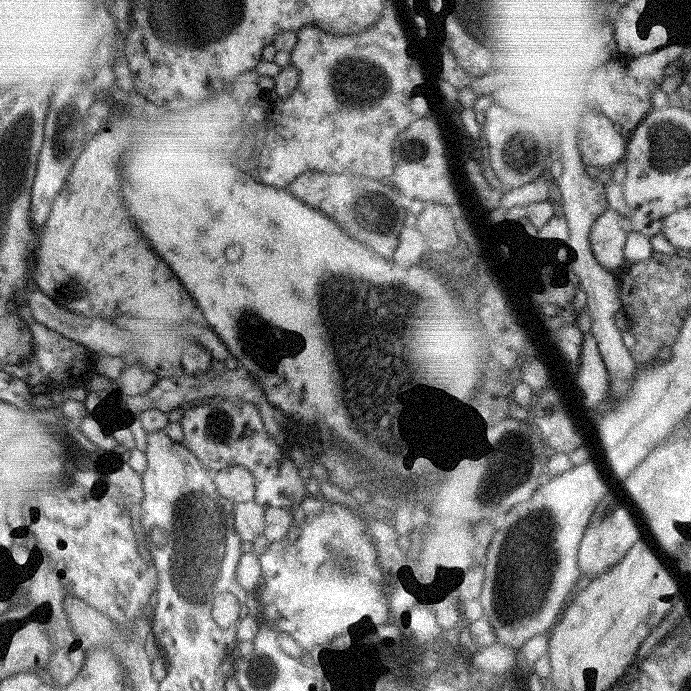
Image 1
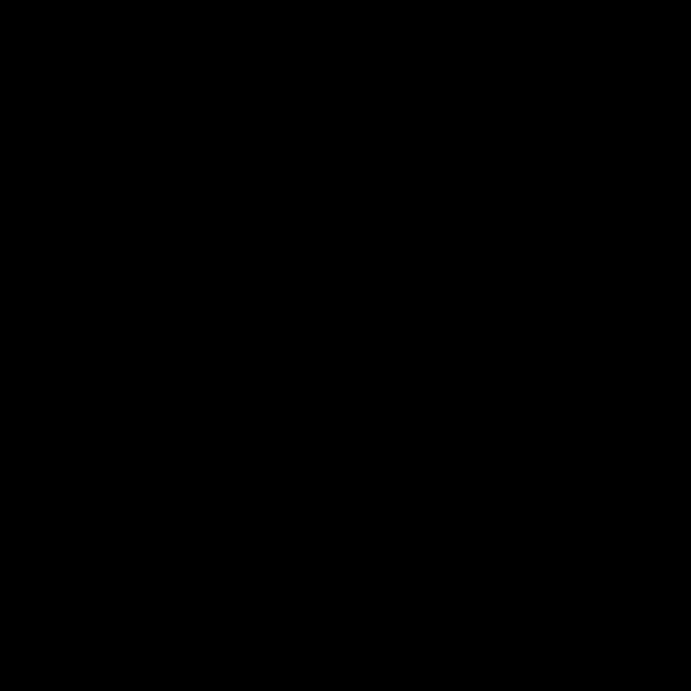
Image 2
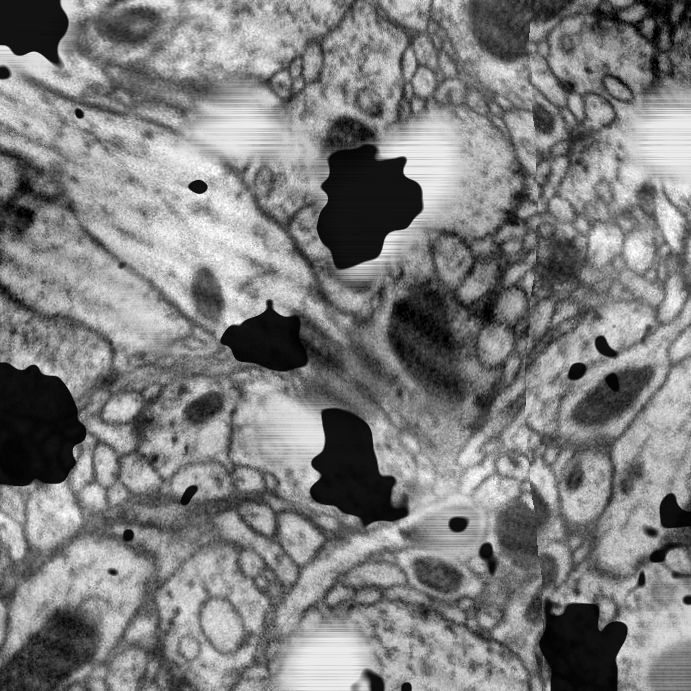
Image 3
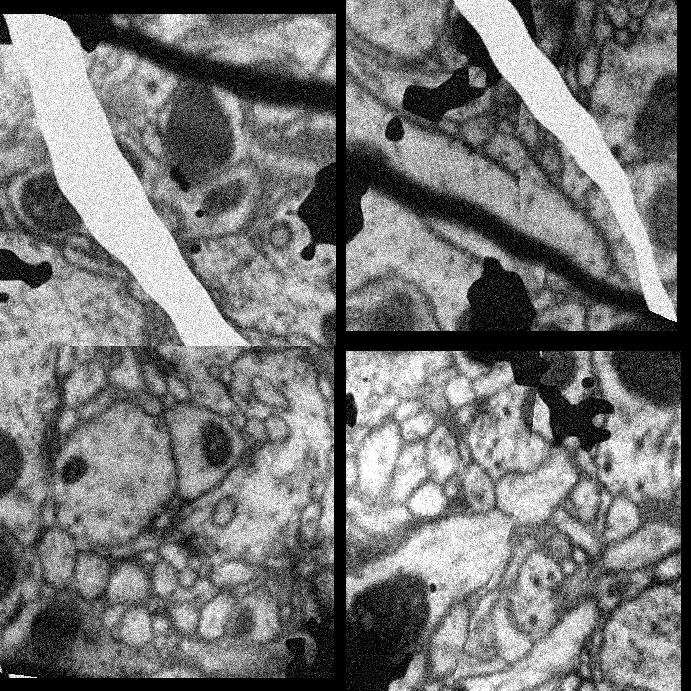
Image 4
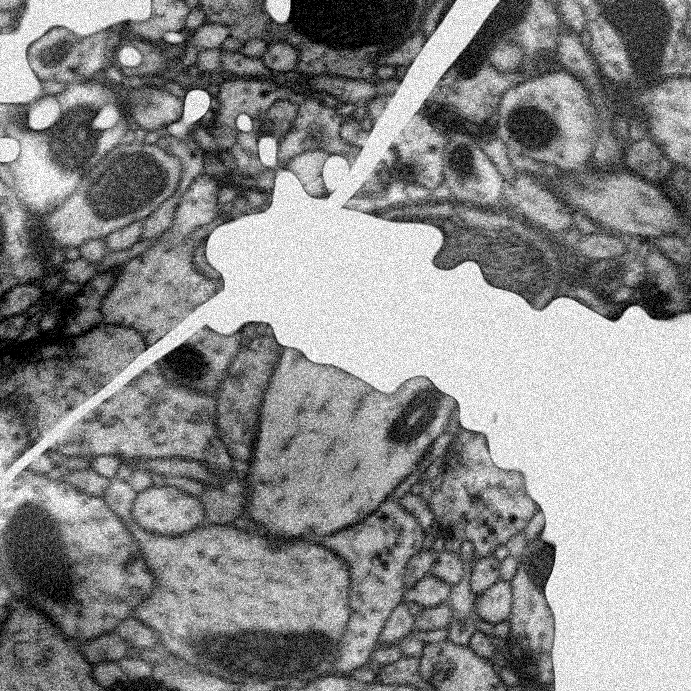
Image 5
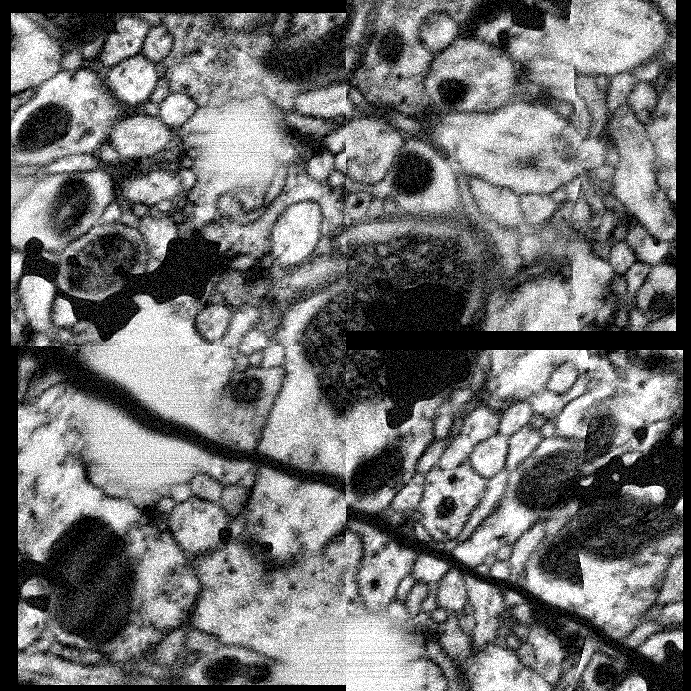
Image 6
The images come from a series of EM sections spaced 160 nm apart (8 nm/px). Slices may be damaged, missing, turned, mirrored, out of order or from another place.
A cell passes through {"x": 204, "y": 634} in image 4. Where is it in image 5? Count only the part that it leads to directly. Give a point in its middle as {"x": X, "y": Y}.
{"x": 153, "y": 107}

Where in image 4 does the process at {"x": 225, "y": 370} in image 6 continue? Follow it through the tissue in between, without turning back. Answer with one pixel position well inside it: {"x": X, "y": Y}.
{"x": 112, "y": 482}

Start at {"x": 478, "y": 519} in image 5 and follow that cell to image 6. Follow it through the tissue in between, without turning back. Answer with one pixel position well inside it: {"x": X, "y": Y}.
{"x": 453, "y": 490}

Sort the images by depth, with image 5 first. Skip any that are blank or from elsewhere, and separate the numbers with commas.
5, 6, 1, 3, 4

